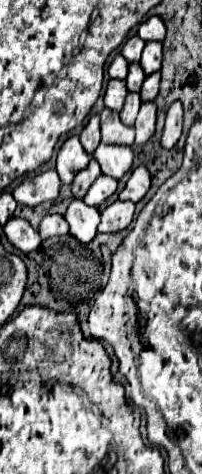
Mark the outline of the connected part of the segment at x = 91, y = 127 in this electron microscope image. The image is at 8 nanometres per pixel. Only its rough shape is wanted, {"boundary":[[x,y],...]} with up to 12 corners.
{"boundary":[[94,114],[80,132],[88,154],[100,144],[100,116]]}

